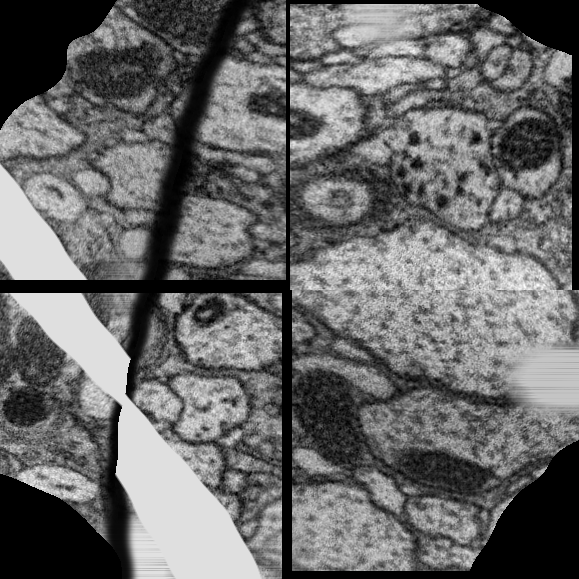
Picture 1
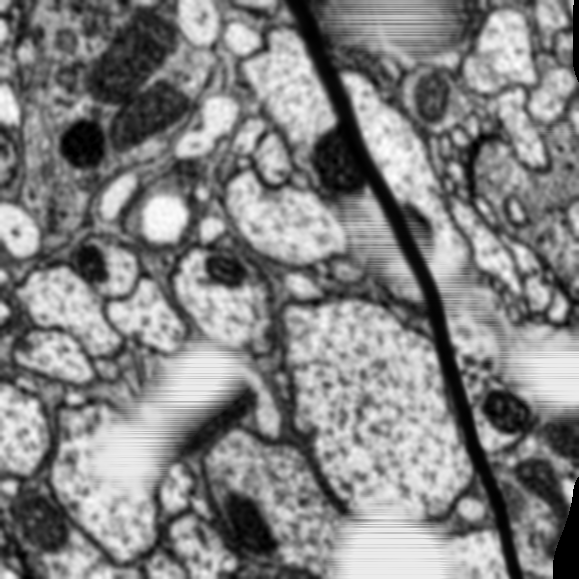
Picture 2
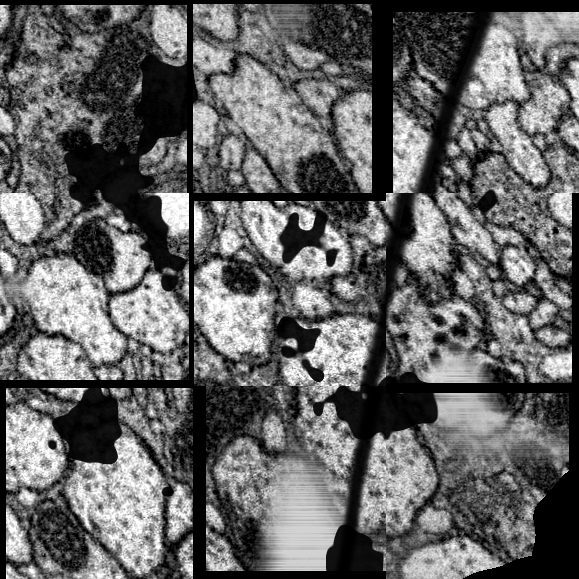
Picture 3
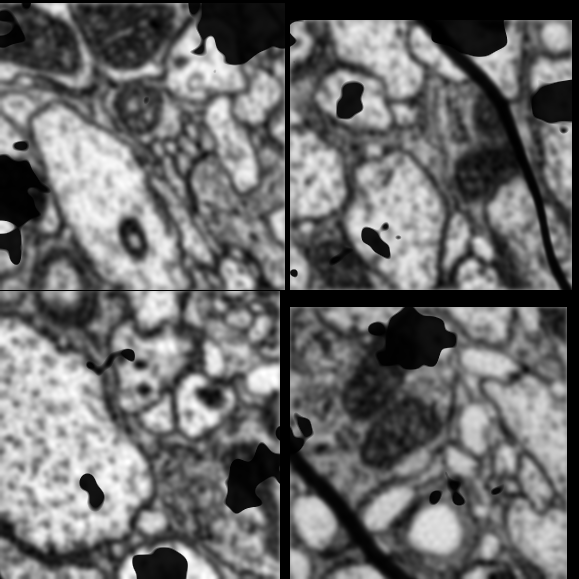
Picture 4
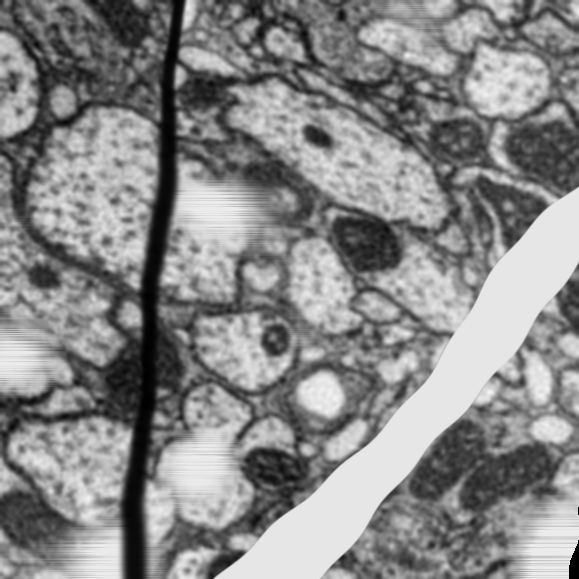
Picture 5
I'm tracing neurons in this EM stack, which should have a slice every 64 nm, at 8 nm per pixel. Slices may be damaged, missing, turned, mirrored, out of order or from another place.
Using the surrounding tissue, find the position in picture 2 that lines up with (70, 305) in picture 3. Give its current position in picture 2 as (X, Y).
(67, 309)

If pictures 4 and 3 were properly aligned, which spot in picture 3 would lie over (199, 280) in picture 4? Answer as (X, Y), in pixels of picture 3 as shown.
(474, 264)

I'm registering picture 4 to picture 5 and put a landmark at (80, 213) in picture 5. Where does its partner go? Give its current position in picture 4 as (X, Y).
(47, 510)

